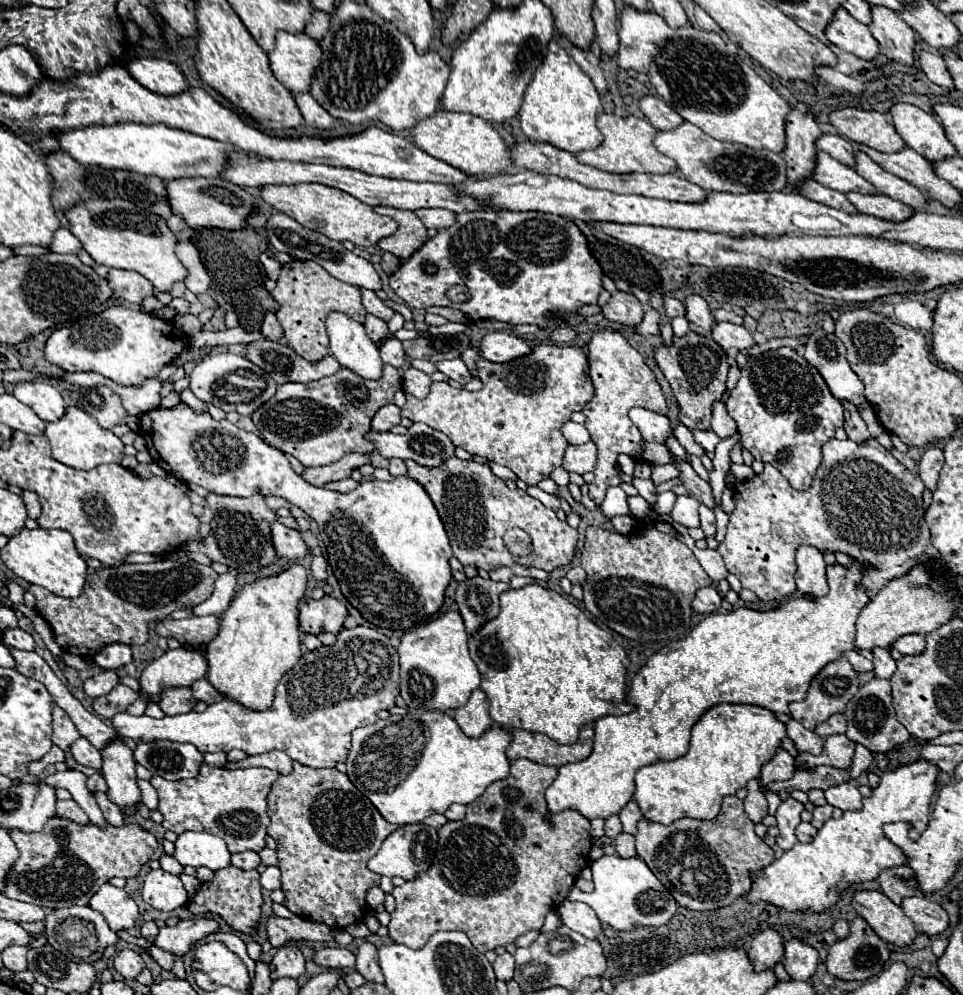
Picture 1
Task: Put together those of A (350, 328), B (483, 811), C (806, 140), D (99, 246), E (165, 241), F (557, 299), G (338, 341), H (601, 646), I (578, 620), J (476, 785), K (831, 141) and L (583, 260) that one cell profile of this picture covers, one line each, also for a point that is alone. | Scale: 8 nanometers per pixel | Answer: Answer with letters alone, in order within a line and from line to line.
A G
B
C
D E
F L
H I
J
K

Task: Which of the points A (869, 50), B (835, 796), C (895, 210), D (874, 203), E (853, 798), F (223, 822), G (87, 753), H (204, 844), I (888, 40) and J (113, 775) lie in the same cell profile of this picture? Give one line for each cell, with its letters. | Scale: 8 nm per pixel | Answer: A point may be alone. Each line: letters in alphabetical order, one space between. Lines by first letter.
A
B E
C D
F
G
H
I
J

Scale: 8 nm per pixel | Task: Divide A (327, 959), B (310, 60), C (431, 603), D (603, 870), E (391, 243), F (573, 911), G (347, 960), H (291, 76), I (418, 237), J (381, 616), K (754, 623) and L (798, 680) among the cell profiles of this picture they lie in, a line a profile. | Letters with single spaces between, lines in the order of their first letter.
A G
B H
C J
D
E I
F
K L

